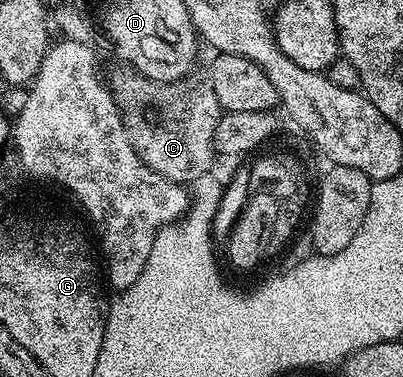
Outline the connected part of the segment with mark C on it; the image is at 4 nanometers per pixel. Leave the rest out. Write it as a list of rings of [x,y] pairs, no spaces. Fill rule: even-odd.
[[[122,70],[119,76],[114,76],[108,80],[120,109],[122,125],[126,127],[126,137],[130,144],[138,152],[138,157],[151,168],[157,176],[164,180],[169,180],[171,184],[181,184],[183,186],[193,185],[195,180],[199,180],[211,171],[210,168],[216,159],[214,151],[214,131],[218,125],[218,120],[222,117],[224,109],[216,98],[216,94],[210,85],[209,75],[191,74],[185,80],[177,84],[157,85],[144,77],[138,75],[133,70]],[[149,108],[155,108],[162,116],[146,116]]]

